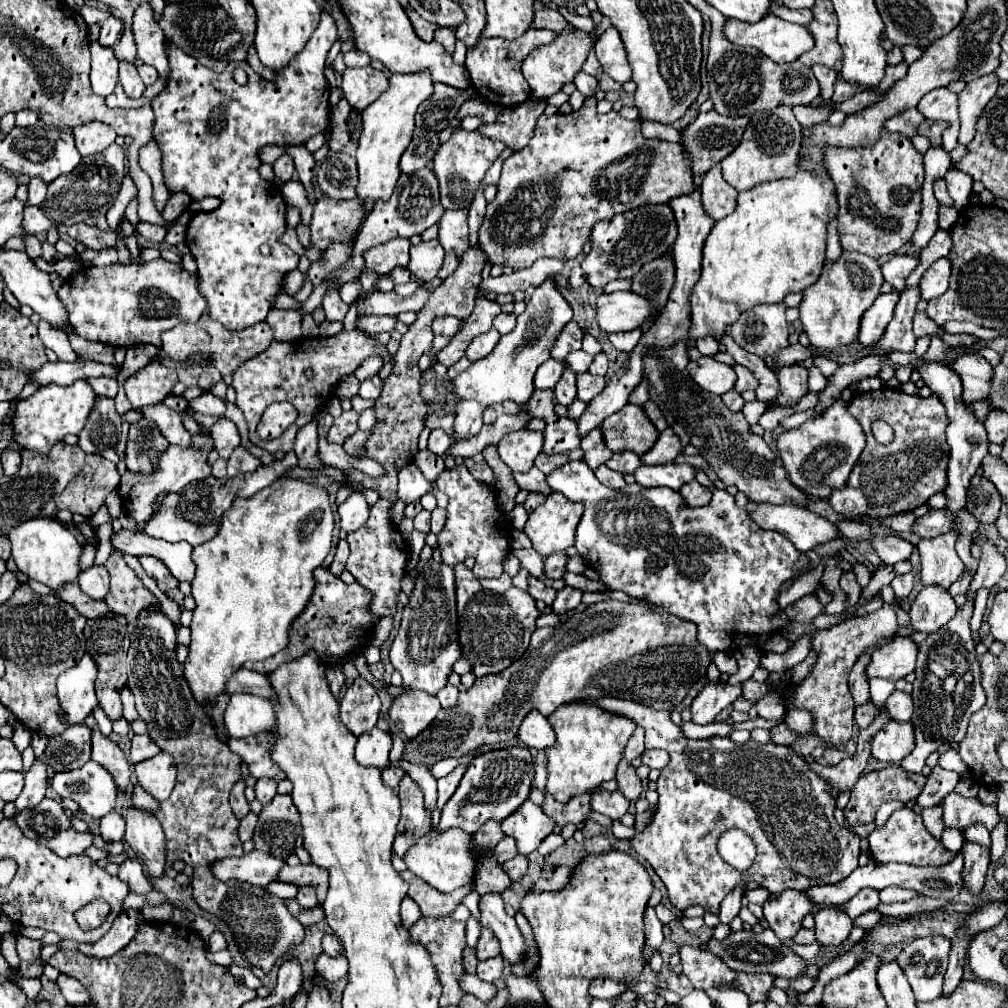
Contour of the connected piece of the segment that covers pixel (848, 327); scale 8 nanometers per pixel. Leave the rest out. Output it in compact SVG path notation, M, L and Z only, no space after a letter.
M842 250L836 262L824 264L818 282L802 290L802 302L798 306L800 322L810 344L822 350L836 350L856 342L860 318L880 294L882 282L878 262L856 250Z

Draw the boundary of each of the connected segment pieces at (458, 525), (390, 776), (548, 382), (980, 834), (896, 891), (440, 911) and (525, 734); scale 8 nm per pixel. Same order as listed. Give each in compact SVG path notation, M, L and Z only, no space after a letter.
M464 466L444 470L434 484L450 498L448 520L444 530L438 534L442 562L454 566L458 562L464 562L466 558L474 558L476 564L472 572L476 574L476 578L498 578L502 574L502 560L510 552L510 534L504 524L504 516L496 506L496 496L492 488L474 480Z
M392 766L390 768L384 768L382 770L382 782L396 792L398 790L398 782L404 778L404 774L406 772L402 768L392 768Z
M550 358L548 362L544 362L544 366L540 366L540 370L534 376L534 384L538 390L546 390L546 388L554 388L556 382L560 380L564 372L564 362Z
M974 824L974 826L966 828L964 836L966 836L968 842L976 842L976 844L980 844L984 848L990 848L990 832L982 824Z
M890 886L890 888L884 888L880 890L880 900L882 902L908 902L912 898L918 898L920 894L912 892L912 890L904 890L904 888L898 888L898 886Z
M410 870L402 872L400 876L410 884L408 896L412 896L414 902L420 906L422 916L436 916L436 918L450 916L456 910L456 906L464 900L464 896L468 896L472 892L472 886L462 886L460 890L444 894L444 892L438 892L436 888L428 886L422 878L412 874Z
M532 710L518 730L518 740L528 748L542 750L554 744L554 730L538 710Z

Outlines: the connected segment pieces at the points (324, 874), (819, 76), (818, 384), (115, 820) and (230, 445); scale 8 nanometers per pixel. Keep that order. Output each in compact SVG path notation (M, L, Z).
M300 864L300 866L284 866L280 872L280 880L294 882L296 886L312 884L316 890L316 898L322 904L328 892L328 870L314 866L314 864Z
M816 64L812 66L812 72L820 84L820 98L822 100L830 100L832 98L832 84L836 80L836 72L830 70L828 66L822 66L822 64Z
M806 361L809 378L808 378L808 389L810 392L822 391L827 384L827 379L823 376L820 370L813 364L813 361Z
M108 812L100 820L100 836L104 842L120 842L124 838L124 818L118 812Z
M220 418L212 428L210 434L214 438L214 446L218 450L218 454L222 458L228 458L238 446L240 446L240 432L238 426L228 420L228 418Z

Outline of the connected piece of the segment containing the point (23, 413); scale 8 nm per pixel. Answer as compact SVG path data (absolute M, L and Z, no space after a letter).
M76 380L70 386L44 386L38 388L32 396L18 400L16 410L10 418L14 442L24 450L32 450L38 454L48 454L56 442L62 442L64 436L74 434L78 436L84 428L86 416L90 412L92 402L96 400L94 390L88 386L86 380Z

